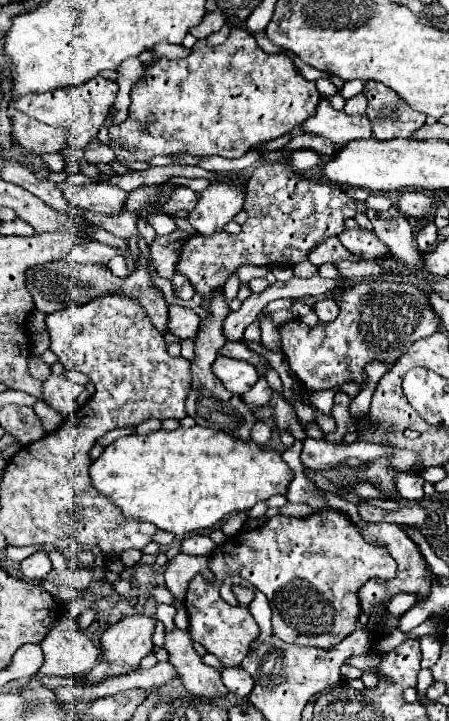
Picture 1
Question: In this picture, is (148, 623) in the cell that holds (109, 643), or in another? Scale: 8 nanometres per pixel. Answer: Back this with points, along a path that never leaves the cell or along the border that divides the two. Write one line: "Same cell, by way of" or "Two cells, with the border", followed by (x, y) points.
Same cell, by way of (110, 643)

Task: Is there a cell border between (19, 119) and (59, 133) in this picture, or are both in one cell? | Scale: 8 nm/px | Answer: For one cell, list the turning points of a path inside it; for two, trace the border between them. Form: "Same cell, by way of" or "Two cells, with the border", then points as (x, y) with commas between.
Same cell, by way of (25, 136)

